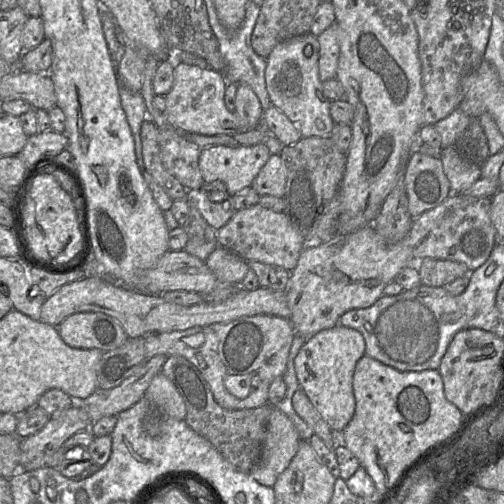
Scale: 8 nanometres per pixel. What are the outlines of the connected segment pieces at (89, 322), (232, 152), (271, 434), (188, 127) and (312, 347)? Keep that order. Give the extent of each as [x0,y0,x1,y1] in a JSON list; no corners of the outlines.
[[55,312,128,352],[198,143,270,195],[250,407,301,487],[164,61,242,135],[295,324,365,433]]

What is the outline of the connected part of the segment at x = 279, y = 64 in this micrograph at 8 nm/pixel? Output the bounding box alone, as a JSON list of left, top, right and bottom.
[265,33,335,137]

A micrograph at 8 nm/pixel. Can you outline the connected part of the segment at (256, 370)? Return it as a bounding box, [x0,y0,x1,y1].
[144,314,294,409]

